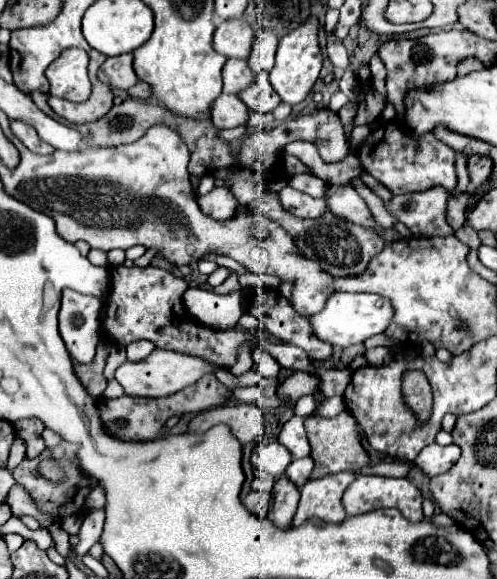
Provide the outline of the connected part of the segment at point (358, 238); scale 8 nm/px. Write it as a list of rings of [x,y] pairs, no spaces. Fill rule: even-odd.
[[[276,193],[260,195],[258,199],[252,201],[252,205],[258,213],[262,213],[264,217],[278,223],[294,239],[296,247],[300,249],[300,255],[306,255],[306,259],[318,261],[320,267],[334,277],[344,277],[344,275],[350,275],[350,273],[360,275],[366,269],[368,261],[376,253],[380,253],[382,247],[384,247],[384,241],[380,239],[380,235],[376,231],[358,227],[352,221],[346,221],[344,217],[332,215],[330,211],[326,211],[318,219],[300,219],[300,217],[282,209],[282,205],[276,199]]]

